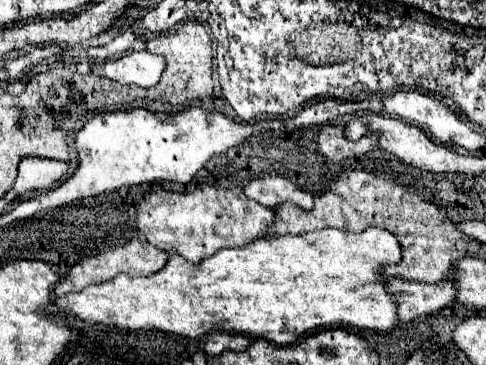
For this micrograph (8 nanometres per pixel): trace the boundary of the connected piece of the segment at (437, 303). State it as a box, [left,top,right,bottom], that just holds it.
[386,279,456,323]

